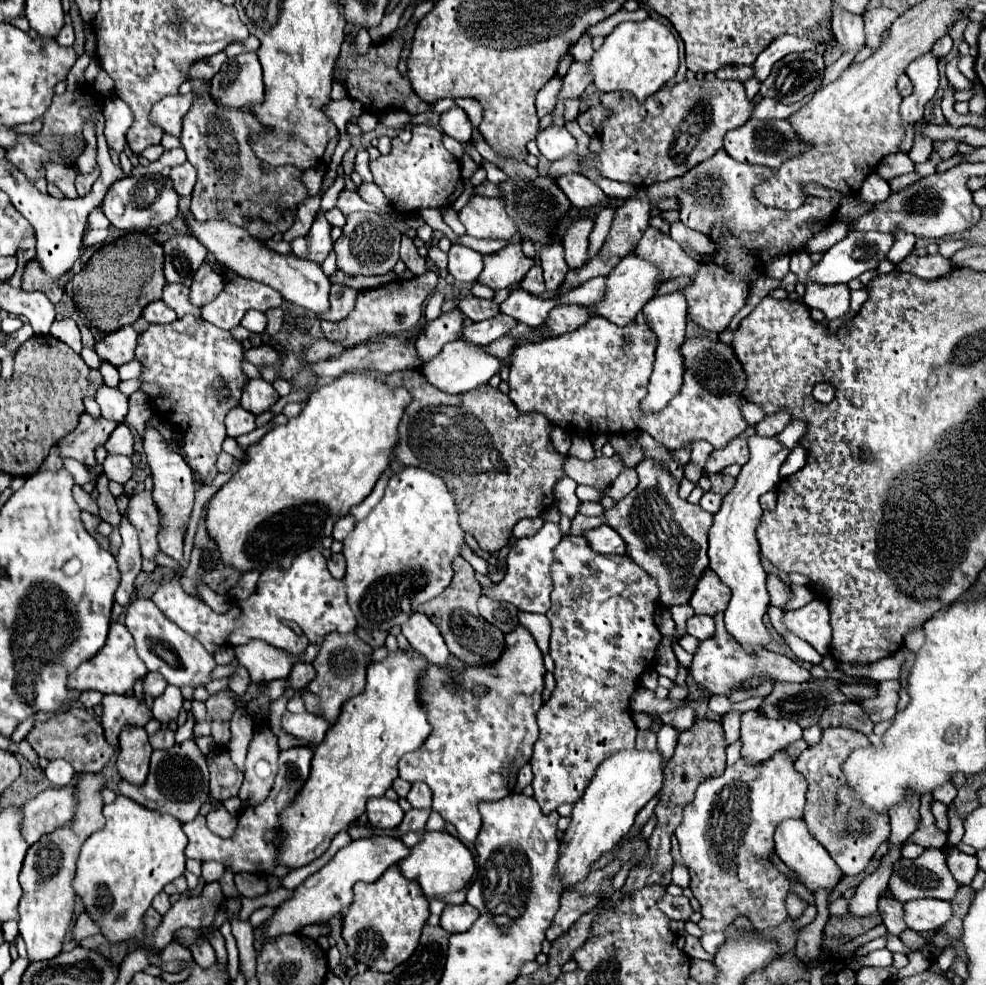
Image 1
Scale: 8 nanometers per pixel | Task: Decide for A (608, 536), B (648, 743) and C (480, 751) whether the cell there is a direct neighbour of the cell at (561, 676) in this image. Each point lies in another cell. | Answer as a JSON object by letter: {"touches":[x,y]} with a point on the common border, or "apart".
{"A":{"touches":[599,552]},"B":{"touches":[635,739]},"C":{"touches":[538,731]}}

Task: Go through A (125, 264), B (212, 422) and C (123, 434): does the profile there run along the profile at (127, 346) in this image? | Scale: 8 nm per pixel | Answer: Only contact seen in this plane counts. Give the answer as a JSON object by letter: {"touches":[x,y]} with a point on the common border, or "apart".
{"A":{"touches":[118,328]},"B":{"touches":[136,345]},"C":"apart"}

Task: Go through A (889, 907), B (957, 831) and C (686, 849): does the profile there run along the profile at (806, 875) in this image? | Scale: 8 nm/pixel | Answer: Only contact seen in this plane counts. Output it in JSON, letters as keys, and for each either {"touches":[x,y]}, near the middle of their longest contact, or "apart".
{"A":"apart","B":"apart","C":{"touches":[779,824]}}

